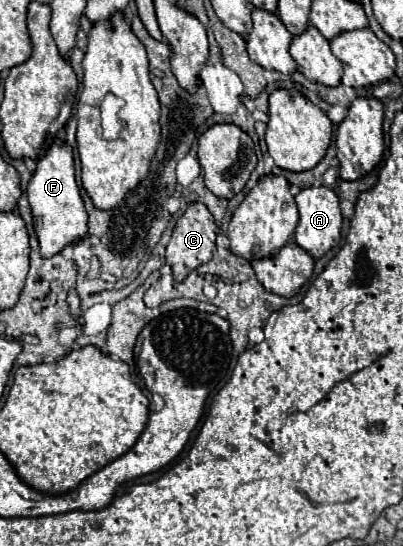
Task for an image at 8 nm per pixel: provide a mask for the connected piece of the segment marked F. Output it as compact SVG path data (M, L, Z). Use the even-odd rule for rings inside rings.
M65 141L51 143L43 157L37 159L37 169L27 187L29 205L33 209L33 223L35 233L39 237L41 255L53 257L59 253L67 243L75 243L87 233L87 211L83 207L81 191L75 179L75 161L73 161L73 147Z

